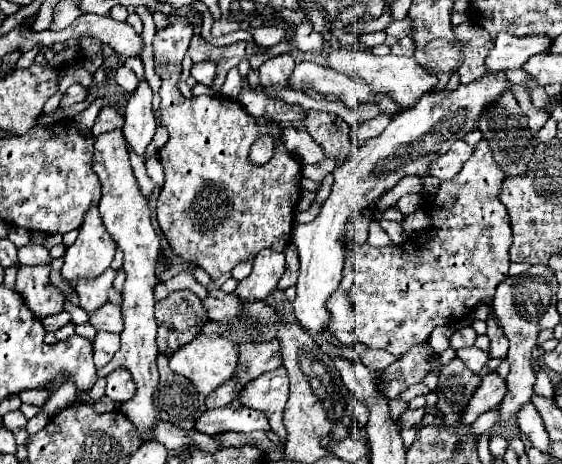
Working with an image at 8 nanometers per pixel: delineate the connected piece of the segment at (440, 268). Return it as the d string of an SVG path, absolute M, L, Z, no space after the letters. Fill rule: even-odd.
M479 141L473 157L463 165L461 173L441 183L435 195L425 197L425 205L431 207L433 229L421 233L403 245L395 247L347 247L345 245L345 269L339 287L327 299L329 323L327 331L341 345L363 343L371 349L385 349L401 355L417 343L425 343L431 331L439 325L457 325L469 315L481 301L491 299L497 285L509 277L509 247L511 225L505 205L499 201L499 191L505 175L493 161L493 151L487 141Z

